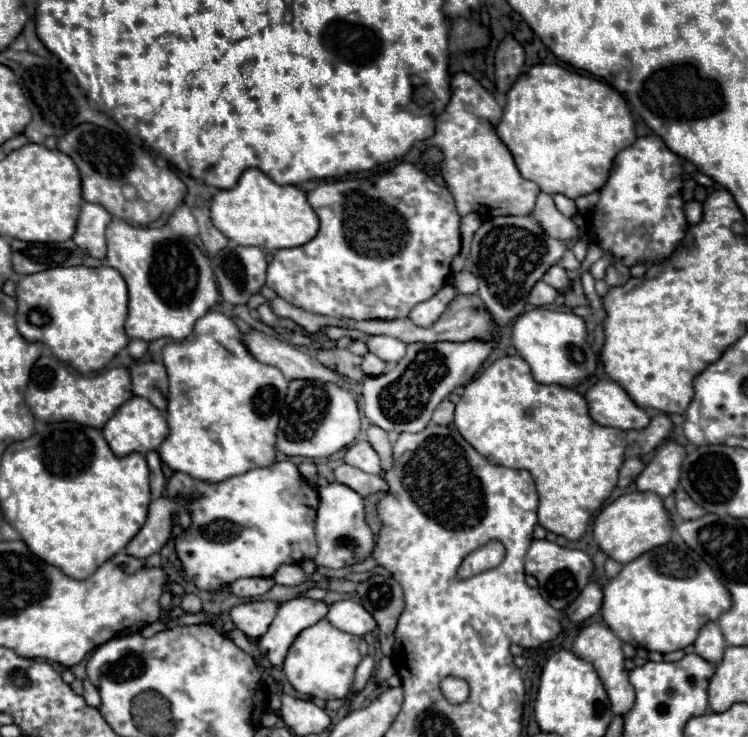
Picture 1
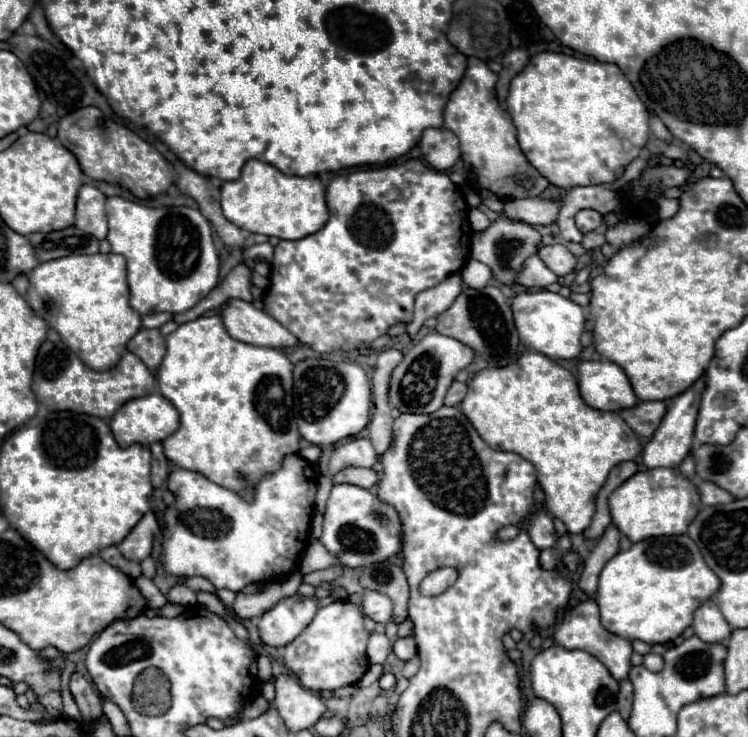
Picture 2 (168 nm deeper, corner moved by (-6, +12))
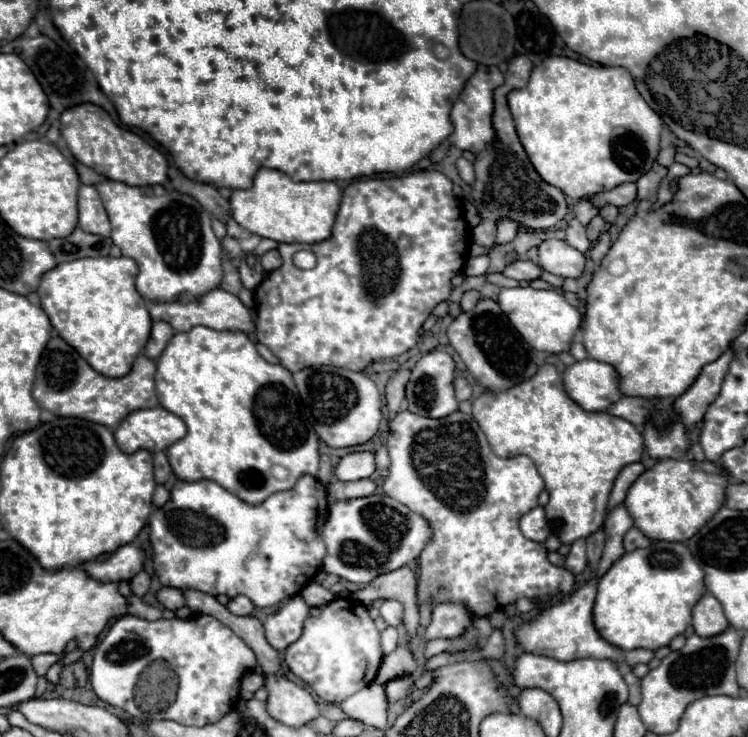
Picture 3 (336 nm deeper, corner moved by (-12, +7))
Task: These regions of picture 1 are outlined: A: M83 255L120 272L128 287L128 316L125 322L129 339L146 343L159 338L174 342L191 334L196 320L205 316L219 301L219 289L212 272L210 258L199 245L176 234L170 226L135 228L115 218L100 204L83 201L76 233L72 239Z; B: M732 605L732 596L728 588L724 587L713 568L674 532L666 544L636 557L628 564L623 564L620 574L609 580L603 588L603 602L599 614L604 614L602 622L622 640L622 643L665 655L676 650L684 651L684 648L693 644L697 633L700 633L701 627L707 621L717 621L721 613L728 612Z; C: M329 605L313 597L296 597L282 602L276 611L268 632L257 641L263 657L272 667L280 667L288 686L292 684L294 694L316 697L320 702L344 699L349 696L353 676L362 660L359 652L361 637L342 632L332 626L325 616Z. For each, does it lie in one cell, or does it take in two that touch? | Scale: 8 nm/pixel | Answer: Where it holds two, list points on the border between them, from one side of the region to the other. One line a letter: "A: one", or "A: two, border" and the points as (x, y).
A: two, border (113, 217), (105, 227), (105, 262)
B: one
C: two, border (324, 619), (319, 619), (311, 625), (304, 627), (295, 636), (287, 649), (281, 667)

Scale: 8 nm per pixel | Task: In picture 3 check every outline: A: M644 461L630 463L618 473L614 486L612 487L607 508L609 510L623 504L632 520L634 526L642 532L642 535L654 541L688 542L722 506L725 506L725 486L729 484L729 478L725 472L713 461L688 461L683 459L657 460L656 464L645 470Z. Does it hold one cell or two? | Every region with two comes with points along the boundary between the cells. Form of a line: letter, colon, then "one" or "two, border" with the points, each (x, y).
A: two, border (644, 469), (628, 487), (622, 501), (623, 503)

